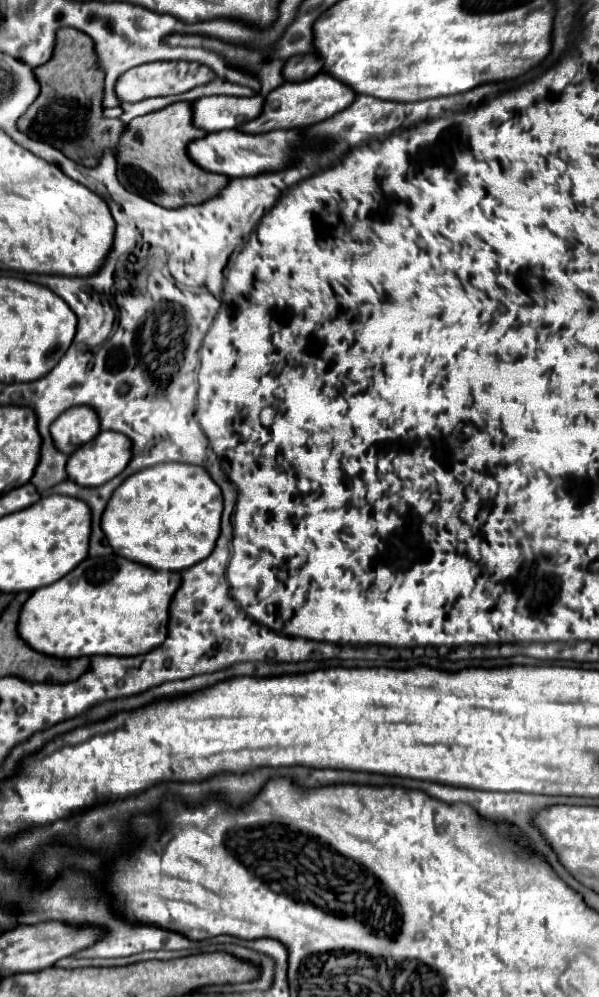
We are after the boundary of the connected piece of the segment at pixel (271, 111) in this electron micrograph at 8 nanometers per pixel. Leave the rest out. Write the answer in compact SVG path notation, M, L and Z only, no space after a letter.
M325 72L315 74L309 80L303 82L283 82L279 88L271 90L265 96L263 102L263 110L257 118L249 120L247 124L243 124L239 128L239 132L245 134L263 134L269 130L293 130L293 128L307 128L311 124L317 124L337 112L341 112L343 108L347 108L353 102L355 94L349 86L337 82L335 78L331 78Z

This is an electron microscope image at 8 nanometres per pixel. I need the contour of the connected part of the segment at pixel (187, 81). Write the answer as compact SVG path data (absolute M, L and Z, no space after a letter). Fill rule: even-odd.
M151 62L151 64L141 64L121 74L115 84L115 94L119 102L139 102L139 100L153 98L153 96L183 94L195 86L207 84L213 78L215 78L213 72L209 72L209 68L197 62Z

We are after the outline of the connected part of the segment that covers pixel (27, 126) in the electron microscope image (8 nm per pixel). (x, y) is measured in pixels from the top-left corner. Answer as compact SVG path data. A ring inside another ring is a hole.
M61 28L61 30L57 30L57 42L55 42L53 56L45 64L33 68L33 74L35 74L39 86L41 86L41 92L39 92L37 100L27 108L25 116L21 116L17 120L17 128L21 132L25 132L31 138L37 138L37 140L43 140L43 142L55 146L57 150L61 150L65 156L69 156L71 160L75 160L79 164L83 164L83 160L85 160L89 166L97 164L103 148L111 148L111 150L117 148L117 140L119 140L125 124L121 124L119 120L103 118L103 108L101 108L103 72L95 64L93 40L89 40L89 36L85 36L83 32L77 32L75 28ZM83 144L89 146L89 154L91 154L89 158L85 158Z

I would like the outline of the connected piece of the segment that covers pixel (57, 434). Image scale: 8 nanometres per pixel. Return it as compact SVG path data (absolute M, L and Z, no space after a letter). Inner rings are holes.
M75 406L65 410L53 424L51 436L57 448L65 454L73 454L99 434L99 416L91 406Z

